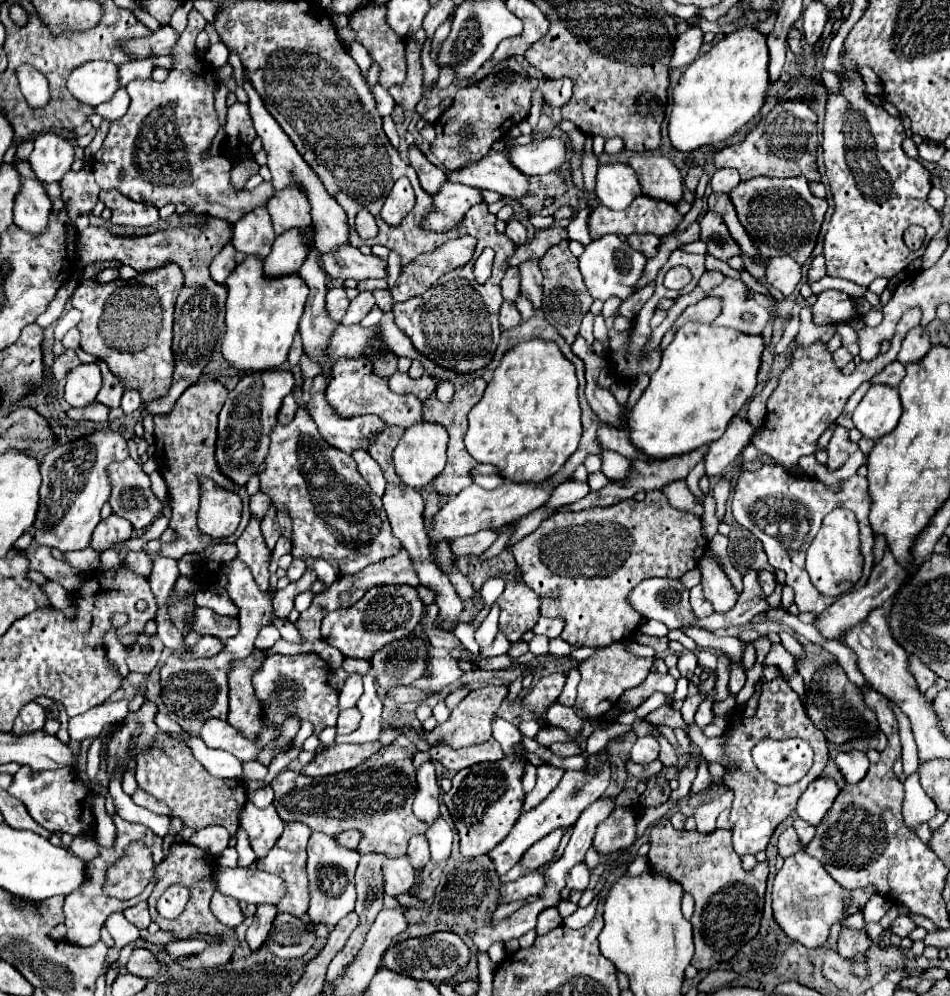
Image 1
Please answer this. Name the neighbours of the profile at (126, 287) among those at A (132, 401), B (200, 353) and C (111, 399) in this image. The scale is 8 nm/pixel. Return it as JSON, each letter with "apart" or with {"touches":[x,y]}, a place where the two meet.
{"A":{"touches":[139,390]},"B":{"touches":[174,308]},"C":{"touches":[112,372]}}

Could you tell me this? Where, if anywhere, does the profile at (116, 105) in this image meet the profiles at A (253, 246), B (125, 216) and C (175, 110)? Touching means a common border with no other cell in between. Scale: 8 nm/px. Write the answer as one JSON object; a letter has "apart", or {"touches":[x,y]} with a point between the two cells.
{"A":"apart","B":"apart","C":{"touches":[127,107]}}

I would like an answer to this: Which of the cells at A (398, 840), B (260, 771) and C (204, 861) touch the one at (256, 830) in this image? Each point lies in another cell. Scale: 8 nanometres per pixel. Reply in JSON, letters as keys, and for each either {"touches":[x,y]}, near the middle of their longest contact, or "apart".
{"A":{"touches":[278,814]},"B":"apart","C":"apart"}

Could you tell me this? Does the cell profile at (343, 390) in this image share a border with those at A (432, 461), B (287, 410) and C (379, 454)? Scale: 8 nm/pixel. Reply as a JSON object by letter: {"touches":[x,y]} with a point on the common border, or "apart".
{"A":{"touches":[414,424]},"B":"apart","C":{"touches":[397,425]}}

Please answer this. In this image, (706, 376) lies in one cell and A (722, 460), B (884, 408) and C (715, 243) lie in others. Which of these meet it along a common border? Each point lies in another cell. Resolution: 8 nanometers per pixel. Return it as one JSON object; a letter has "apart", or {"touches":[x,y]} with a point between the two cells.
{"A":{"touches":[723,433]},"B":"apart","C":"apart"}

